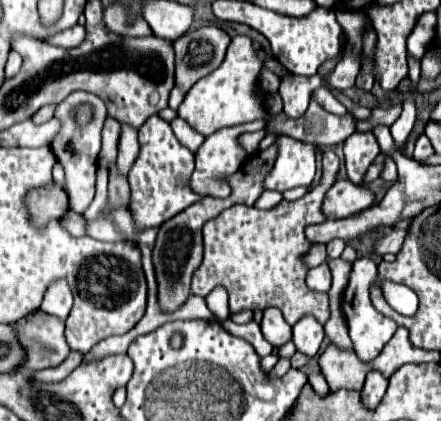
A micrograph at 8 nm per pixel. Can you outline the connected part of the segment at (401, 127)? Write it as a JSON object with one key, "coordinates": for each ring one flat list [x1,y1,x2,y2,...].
{"coordinates":[[412,88,409,92,410,96,407,97,403,102,403,110,401,115,390,127,390,132,394,142,402,148,402,151,405,150,405,143,414,127,416,120,416,106,411,97,415,93,415,89]]}

